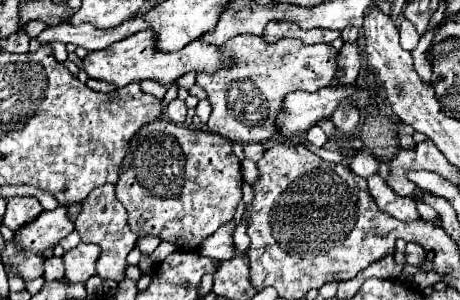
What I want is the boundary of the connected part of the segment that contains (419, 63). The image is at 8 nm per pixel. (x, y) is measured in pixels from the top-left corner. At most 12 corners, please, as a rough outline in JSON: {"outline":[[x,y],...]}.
{"outline":[[444,23],[420,37],[411,52],[414,68],[421,79],[431,84],[432,68],[427,50]]}

